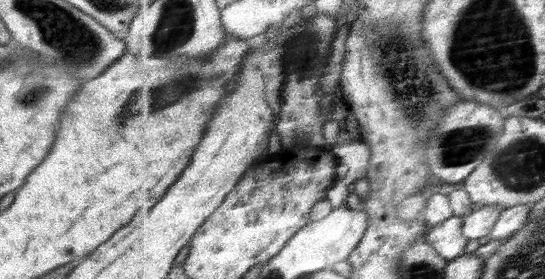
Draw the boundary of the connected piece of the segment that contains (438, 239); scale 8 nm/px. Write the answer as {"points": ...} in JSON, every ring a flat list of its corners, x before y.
{"points":[[455,216,448,222,430,226,426,242,433,244,444,258,450,261,459,259,465,255,465,250,471,242,471,239,463,233,465,224,465,217]]}

